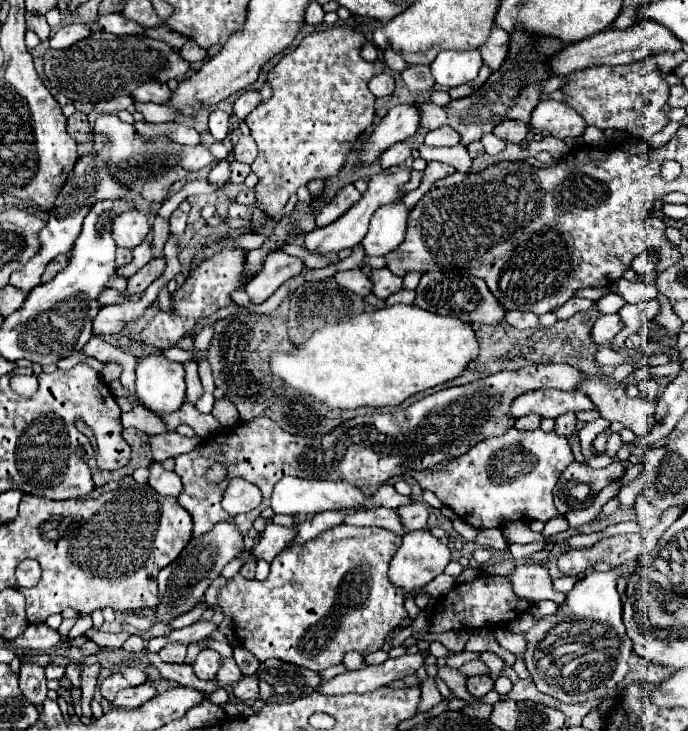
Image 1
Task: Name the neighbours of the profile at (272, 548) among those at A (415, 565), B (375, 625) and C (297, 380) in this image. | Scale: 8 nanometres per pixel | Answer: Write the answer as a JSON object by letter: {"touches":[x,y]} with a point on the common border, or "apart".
{"A":"apart","B":{"touches":[280,552]},"C":"apart"}

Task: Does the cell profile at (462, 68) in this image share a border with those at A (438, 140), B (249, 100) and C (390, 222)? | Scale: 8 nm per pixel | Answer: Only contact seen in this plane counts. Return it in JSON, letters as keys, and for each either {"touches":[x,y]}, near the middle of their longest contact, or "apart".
{"A":"apart","B":"apart","C":"apart"}

